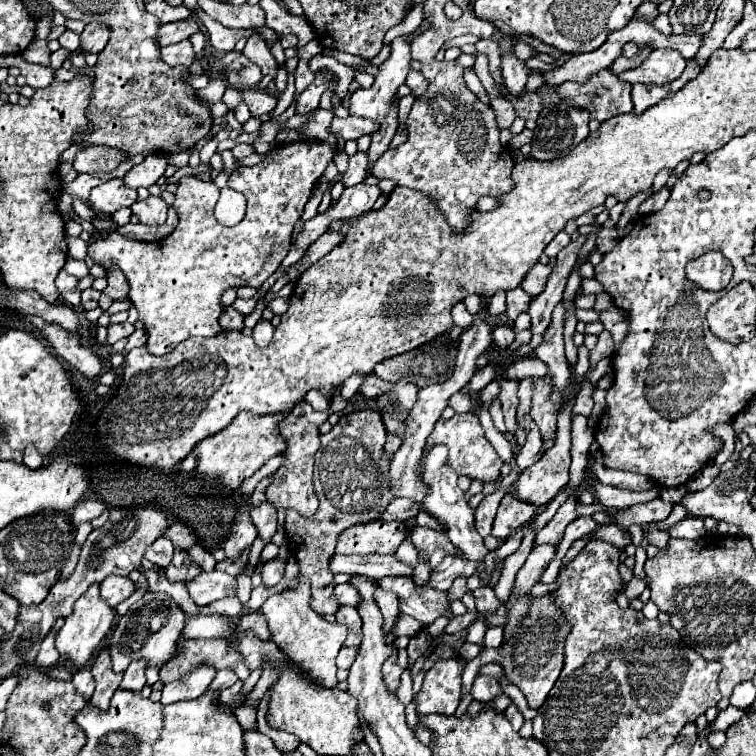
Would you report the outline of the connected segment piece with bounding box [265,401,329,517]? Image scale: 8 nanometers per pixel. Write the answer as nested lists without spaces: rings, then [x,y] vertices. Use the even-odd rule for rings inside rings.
[[[307,401],[297,403],[297,407],[285,415],[285,419],[279,423],[281,437],[287,443],[287,449],[283,453],[283,465],[271,475],[271,485],[265,489],[267,503],[275,509],[295,509],[303,517],[313,517],[317,511],[317,495],[313,491],[311,475],[313,475],[313,457],[319,449],[319,425],[327,421],[329,411],[315,411]]]

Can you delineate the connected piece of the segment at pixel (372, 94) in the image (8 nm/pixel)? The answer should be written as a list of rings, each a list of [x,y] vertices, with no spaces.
[[[405,37],[393,39],[391,55],[387,61],[379,65],[379,75],[375,77],[373,87],[357,89],[351,95],[351,107],[349,107],[351,115],[383,123],[383,119],[391,111],[397,89],[405,83],[405,77],[409,73],[409,61],[411,61],[409,51],[411,49]]]

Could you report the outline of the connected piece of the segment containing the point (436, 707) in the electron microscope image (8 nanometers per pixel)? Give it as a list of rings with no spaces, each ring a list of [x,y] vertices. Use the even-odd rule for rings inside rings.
[[[461,657],[439,659],[427,671],[423,679],[423,687],[417,693],[417,725],[413,729],[415,737],[427,745],[431,741],[431,733],[425,725],[421,725],[421,717],[431,713],[453,715],[461,701],[461,675],[465,661]]]

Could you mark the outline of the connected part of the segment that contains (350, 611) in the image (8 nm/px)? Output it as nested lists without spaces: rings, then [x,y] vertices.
[[[339,607],[337,613],[335,613],[335,621],[347,625],[349,627],[349,637],[351,639],[355,637],[355,641],[359,641],[359,637],[361,637],[361,617],[359,617],[357,609],[353,609],[353,607]]]

